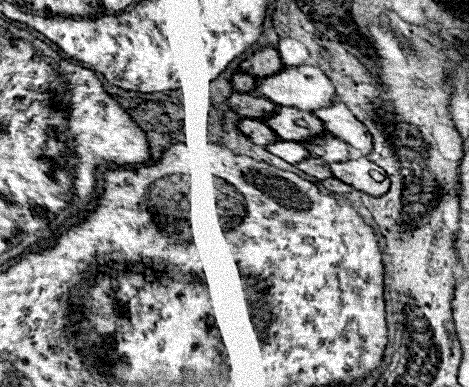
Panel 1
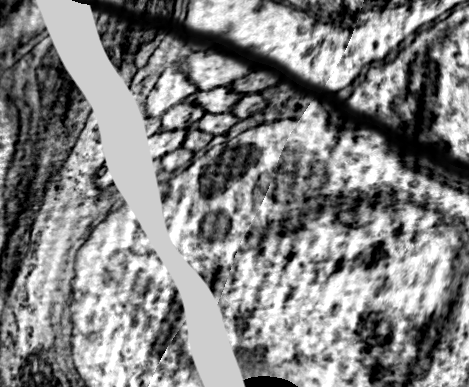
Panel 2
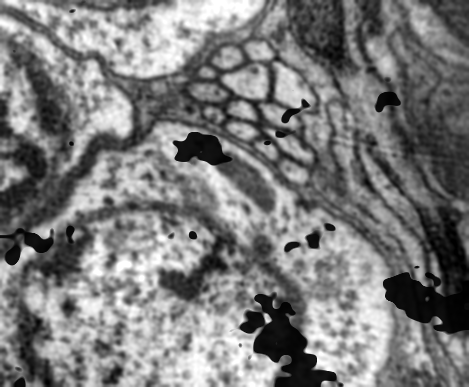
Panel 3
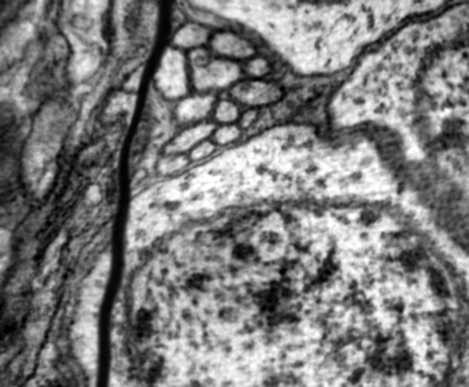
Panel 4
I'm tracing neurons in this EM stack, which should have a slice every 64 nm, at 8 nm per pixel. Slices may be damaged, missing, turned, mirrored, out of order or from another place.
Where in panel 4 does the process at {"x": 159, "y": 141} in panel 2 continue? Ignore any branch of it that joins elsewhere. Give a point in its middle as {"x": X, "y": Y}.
{"x": 187, "y": 140}

